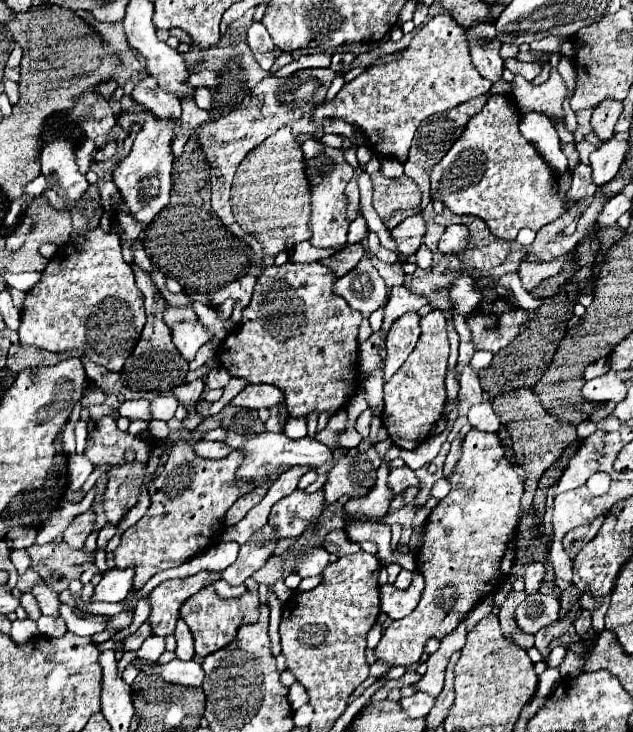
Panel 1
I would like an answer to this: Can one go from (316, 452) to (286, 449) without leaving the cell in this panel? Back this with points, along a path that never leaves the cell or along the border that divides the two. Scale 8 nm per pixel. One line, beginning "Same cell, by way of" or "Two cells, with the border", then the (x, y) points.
Same cell, by way of (301, 450)

